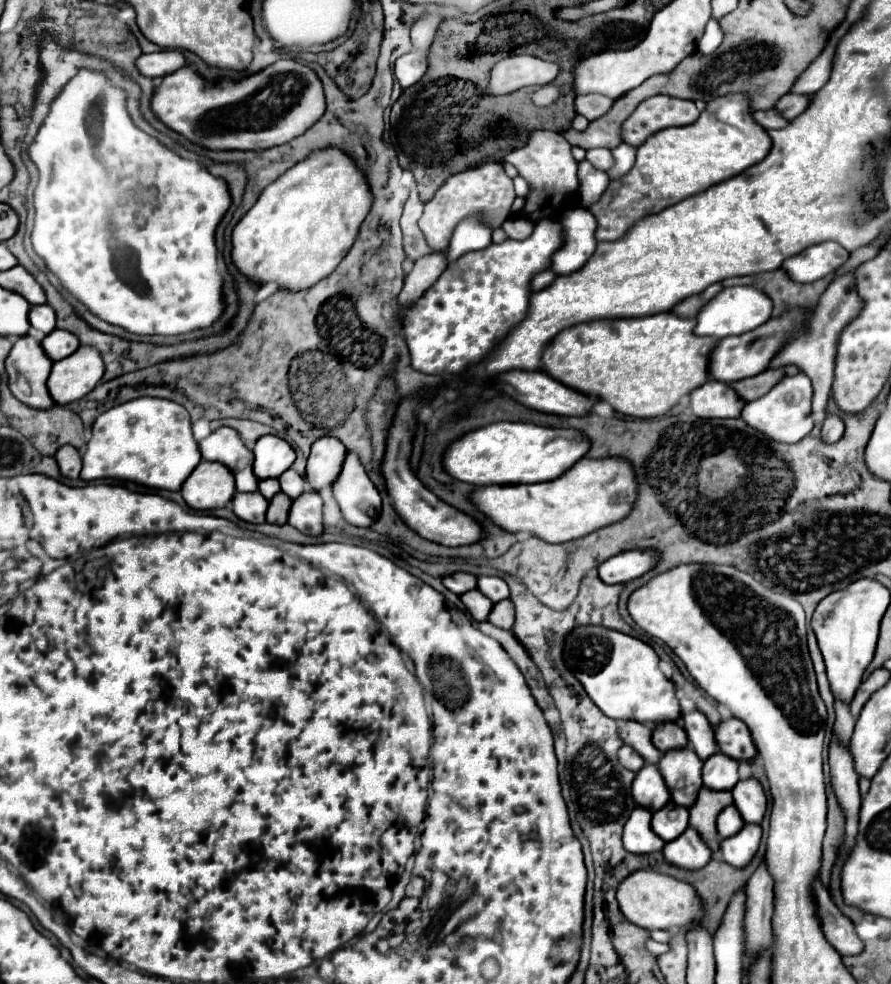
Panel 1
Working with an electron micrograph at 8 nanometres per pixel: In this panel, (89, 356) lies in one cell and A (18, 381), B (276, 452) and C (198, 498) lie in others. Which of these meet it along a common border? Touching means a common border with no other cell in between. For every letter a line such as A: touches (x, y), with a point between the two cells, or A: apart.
A: touches (47, 385)
B: apart
C: apart

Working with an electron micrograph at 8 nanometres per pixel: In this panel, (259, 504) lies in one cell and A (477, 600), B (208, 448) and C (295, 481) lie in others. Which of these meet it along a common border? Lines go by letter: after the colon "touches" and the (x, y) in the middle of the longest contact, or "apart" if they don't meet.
A: apart
B: touches (247, 492)
C: apart

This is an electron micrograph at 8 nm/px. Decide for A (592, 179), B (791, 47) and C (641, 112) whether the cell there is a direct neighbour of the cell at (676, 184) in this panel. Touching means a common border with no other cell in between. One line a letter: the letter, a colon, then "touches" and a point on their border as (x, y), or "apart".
A: touches (601, 195)
B: touches (735, 92)
C: touches (670, 127)

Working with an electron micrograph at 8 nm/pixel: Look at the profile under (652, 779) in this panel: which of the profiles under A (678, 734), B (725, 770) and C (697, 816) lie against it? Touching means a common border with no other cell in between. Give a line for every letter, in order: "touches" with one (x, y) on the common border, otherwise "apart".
A: apart
B: apart
C: apart

